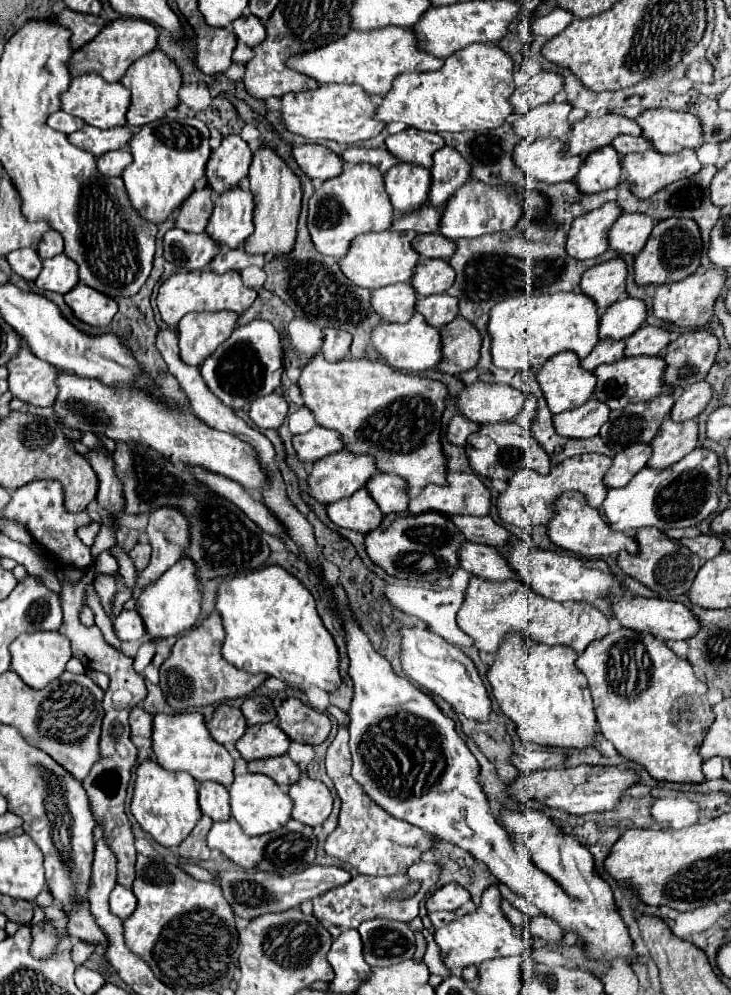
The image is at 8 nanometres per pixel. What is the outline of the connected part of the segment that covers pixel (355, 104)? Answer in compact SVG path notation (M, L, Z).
M323 84L317 90L285 94L281 100L281 118L287 130L301 134L307 140L335 140L341 144L355 144L375 138L385 128L385 122L375 120L377 104L357 84Z

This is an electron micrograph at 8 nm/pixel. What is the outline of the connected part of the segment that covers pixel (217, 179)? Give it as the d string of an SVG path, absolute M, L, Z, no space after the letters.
M231 134L223 138L221 146L213 150L209 158L209 166L207 166L209 186L219 194L237 186L247 176L251 158L253 152L241 136Z

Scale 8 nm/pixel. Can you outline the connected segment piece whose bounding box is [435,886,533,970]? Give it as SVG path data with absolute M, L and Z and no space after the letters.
M489 886L483 892L483 902L475 912L465 914L463 918L453 920L449 926L435 930L435 942L437 942L439 952L443 956L443 964L449 970L467 968L471 964L481 964L485 960L499 958L499 956L525 954L533 949L531 937L525 939L513 936L511 924L505 920L503 912L499 910L499 900L501 900L501 894L499 894L497 886Z

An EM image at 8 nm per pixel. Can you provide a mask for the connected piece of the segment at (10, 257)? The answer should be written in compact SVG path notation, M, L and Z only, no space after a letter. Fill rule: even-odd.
M21 248L7 254L7 262L11 264L13 272L19 274L27 282L35 282L41 272L41 258L35 248Z

